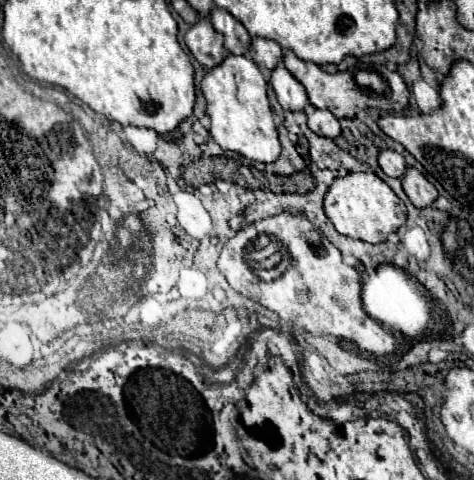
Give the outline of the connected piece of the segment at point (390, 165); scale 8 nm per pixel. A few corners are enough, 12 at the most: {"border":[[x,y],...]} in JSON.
{"border":[[382,150],[378,164],[386,176],[402,178],[408,168],[394,150]]}

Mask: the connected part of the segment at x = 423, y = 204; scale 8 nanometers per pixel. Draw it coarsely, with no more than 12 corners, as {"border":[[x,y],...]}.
{"border":[[416,168],[402,186],[416,208],[430,208],[438,190]]}

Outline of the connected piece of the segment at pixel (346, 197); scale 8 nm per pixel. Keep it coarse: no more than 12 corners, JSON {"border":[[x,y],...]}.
{"border":[[374,172],[336,178],[324,212],[340,234],[386,242],[406,204]]}

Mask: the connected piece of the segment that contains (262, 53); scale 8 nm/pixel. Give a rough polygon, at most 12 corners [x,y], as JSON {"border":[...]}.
{"border":[[252,38],[248,56],[274,70],[282,48],[274,40]]}

